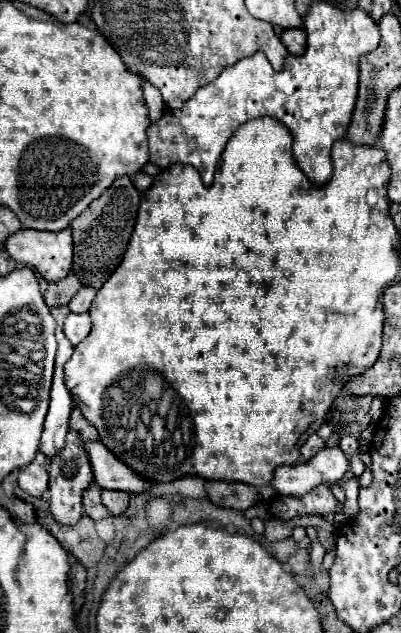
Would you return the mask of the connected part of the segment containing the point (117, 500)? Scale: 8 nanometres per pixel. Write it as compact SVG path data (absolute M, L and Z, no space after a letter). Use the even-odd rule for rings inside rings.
M102 490L102 502L112 516L120 516L128 508L128 492Z

